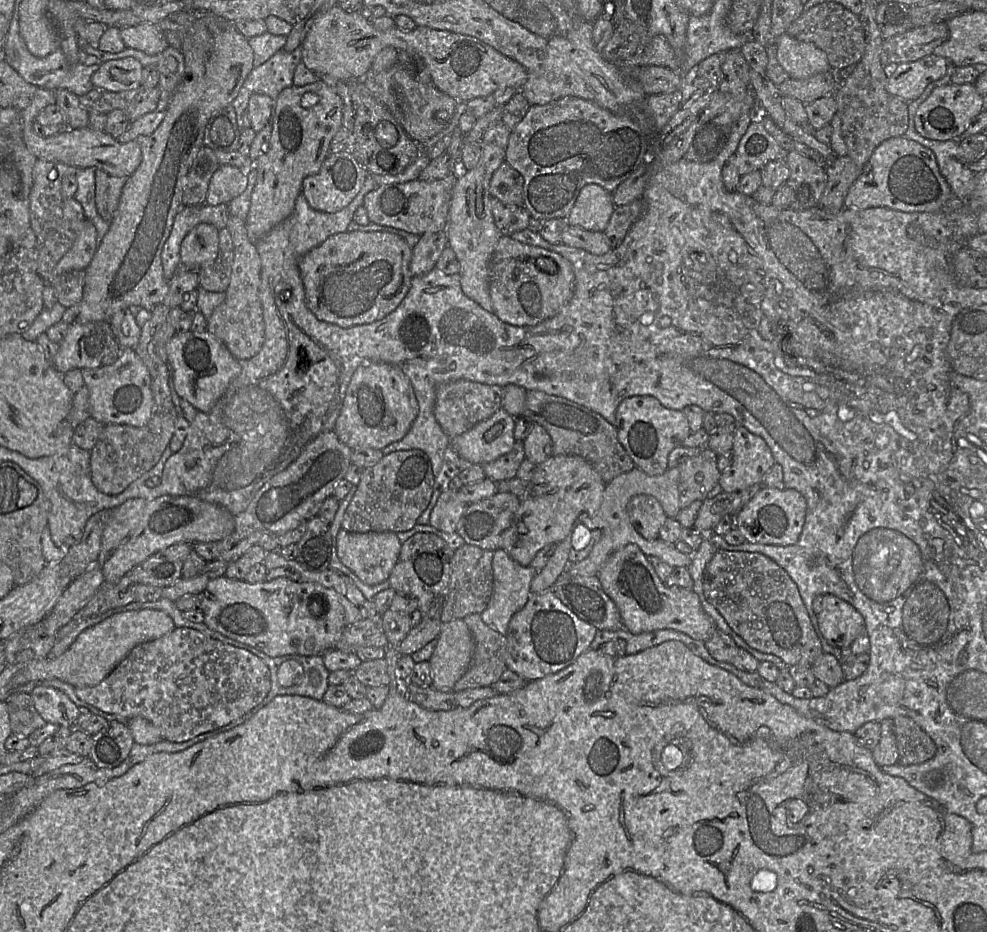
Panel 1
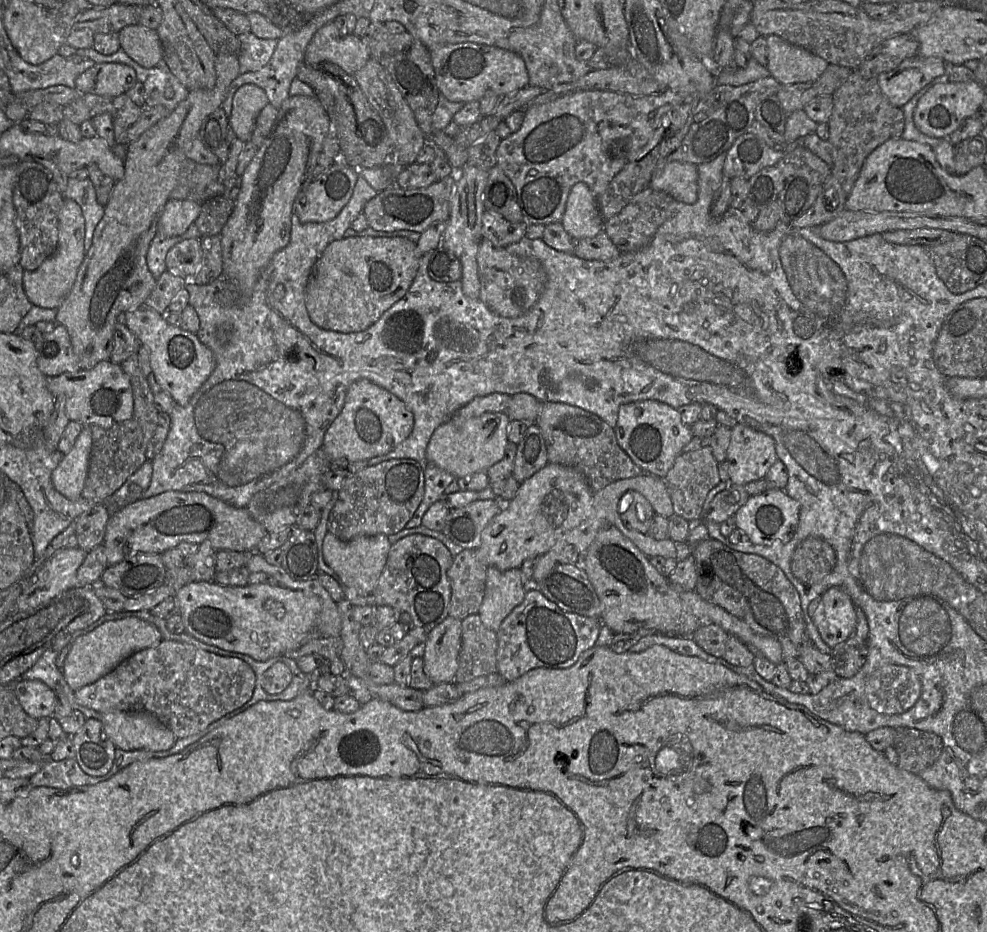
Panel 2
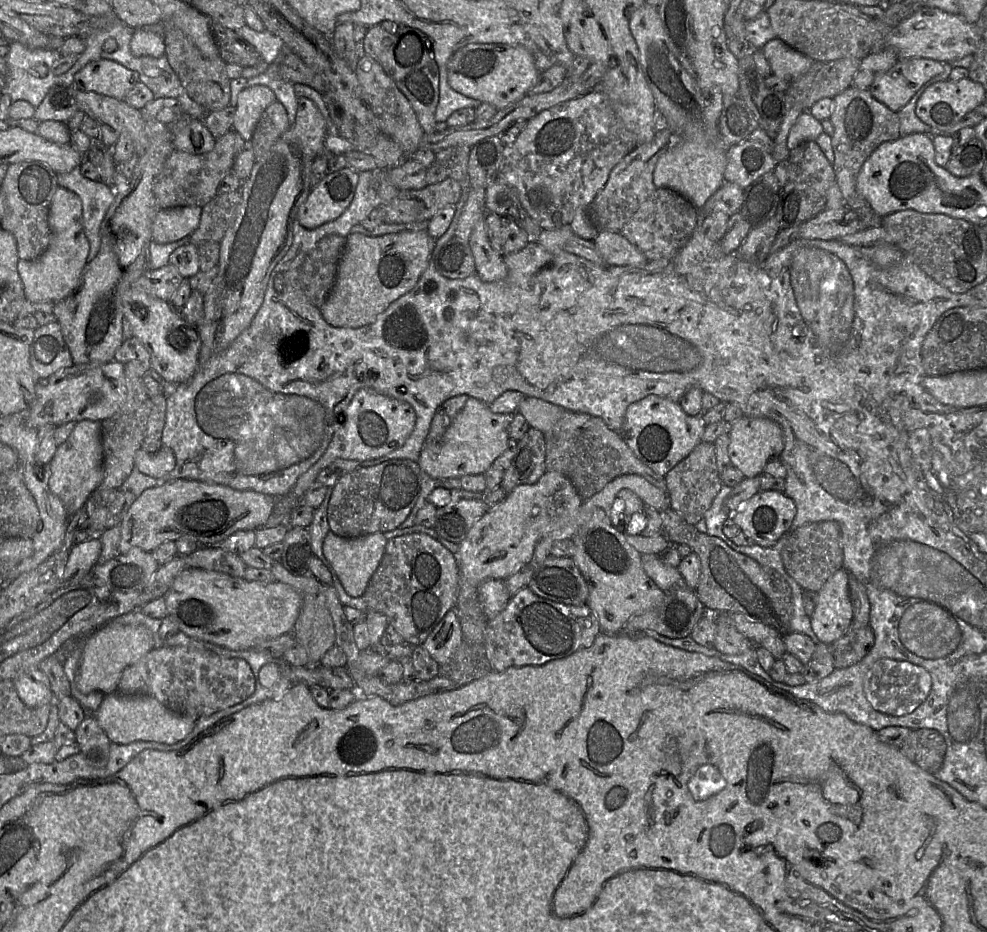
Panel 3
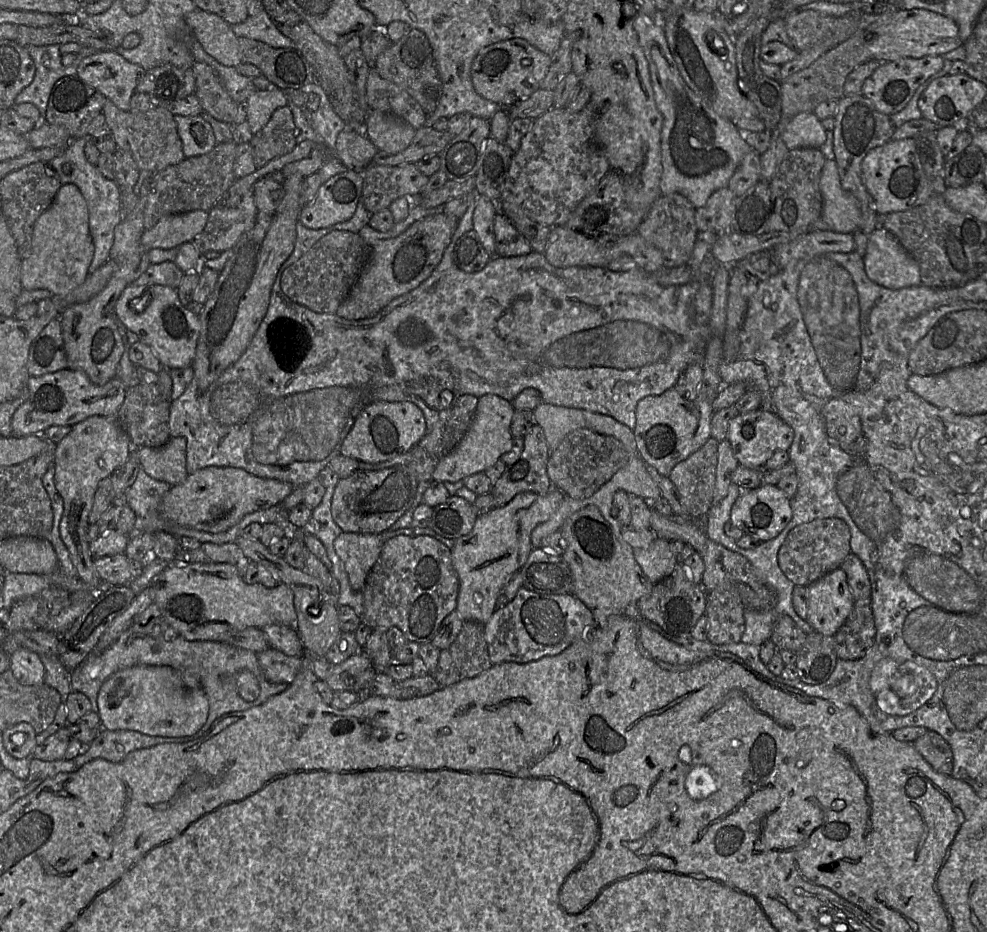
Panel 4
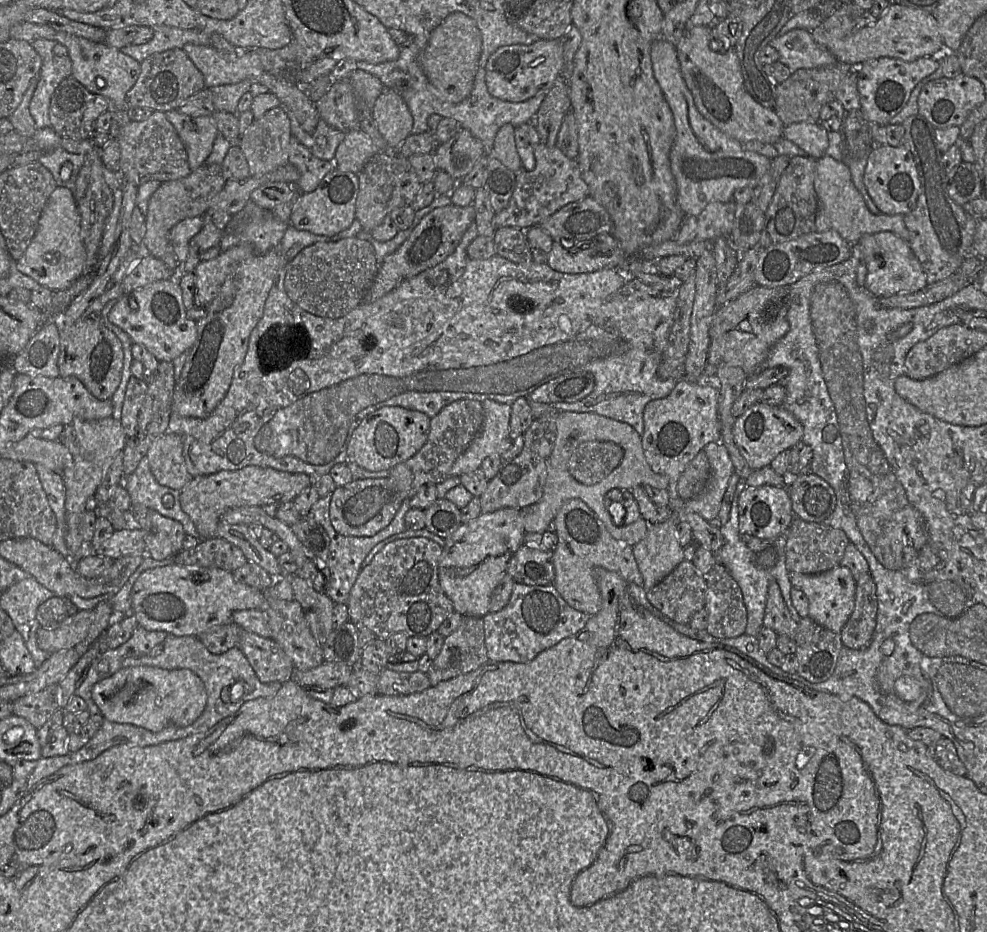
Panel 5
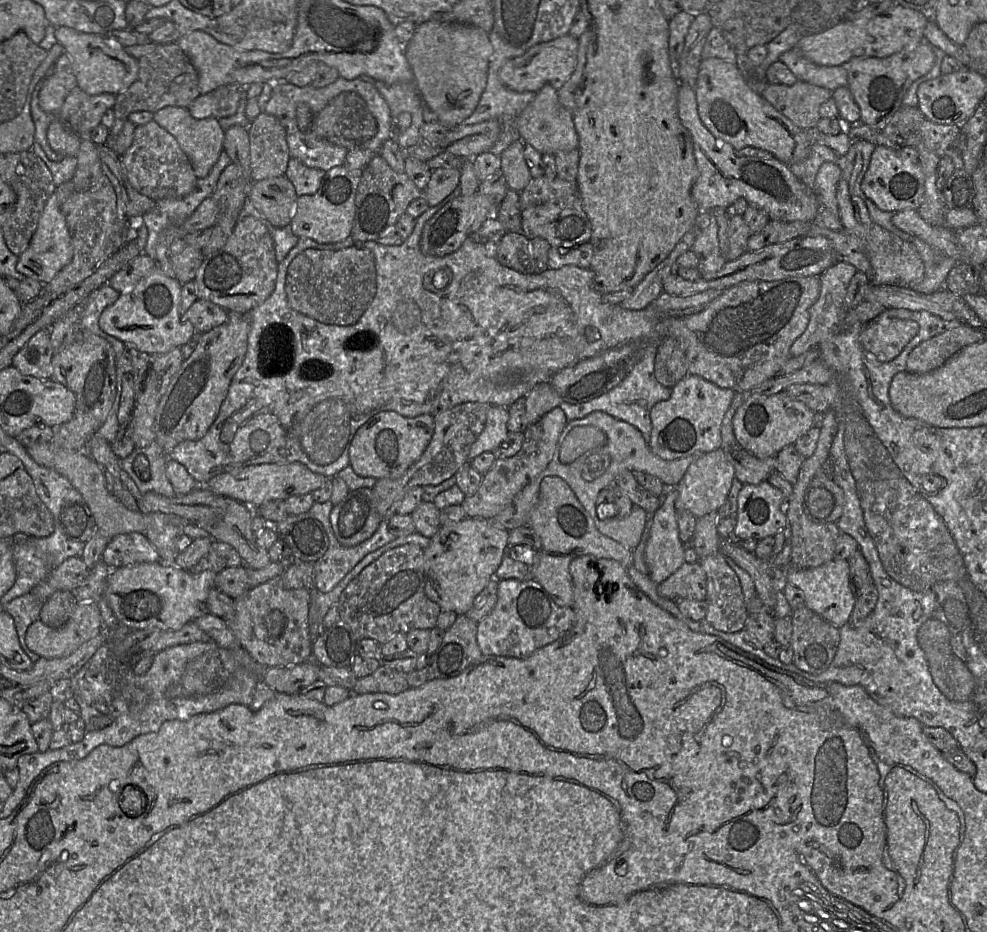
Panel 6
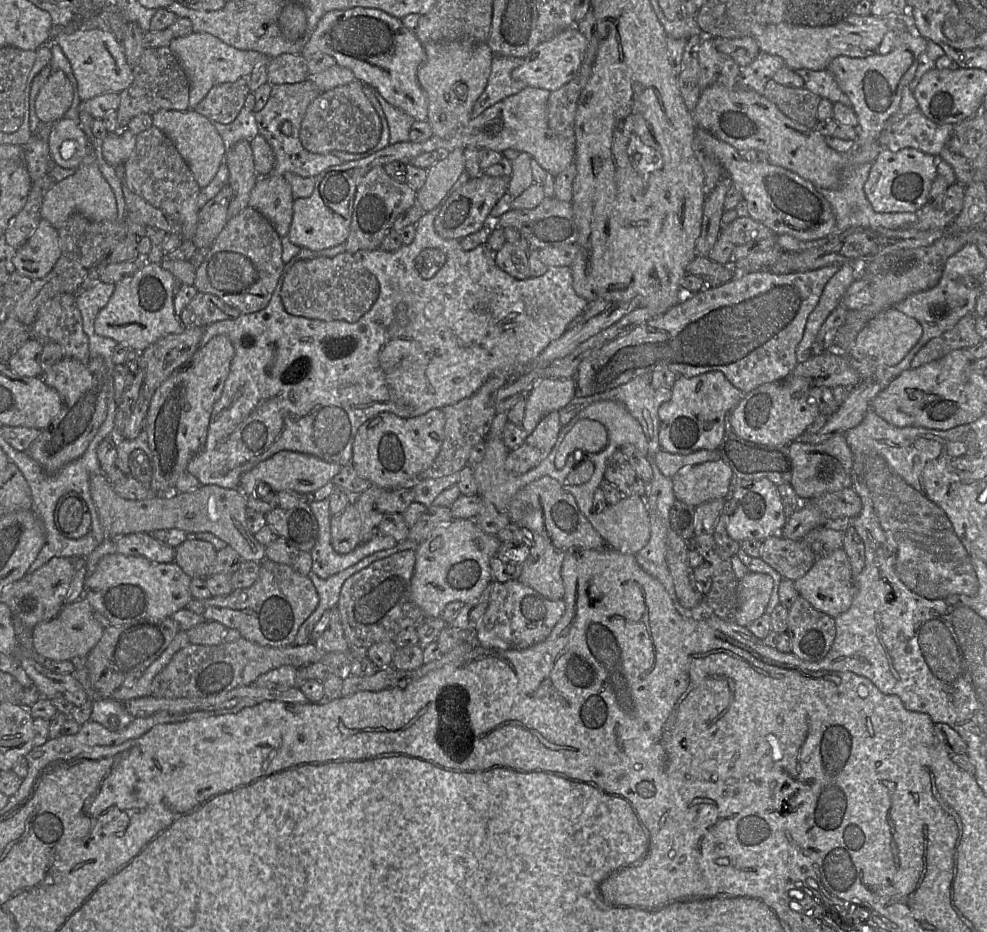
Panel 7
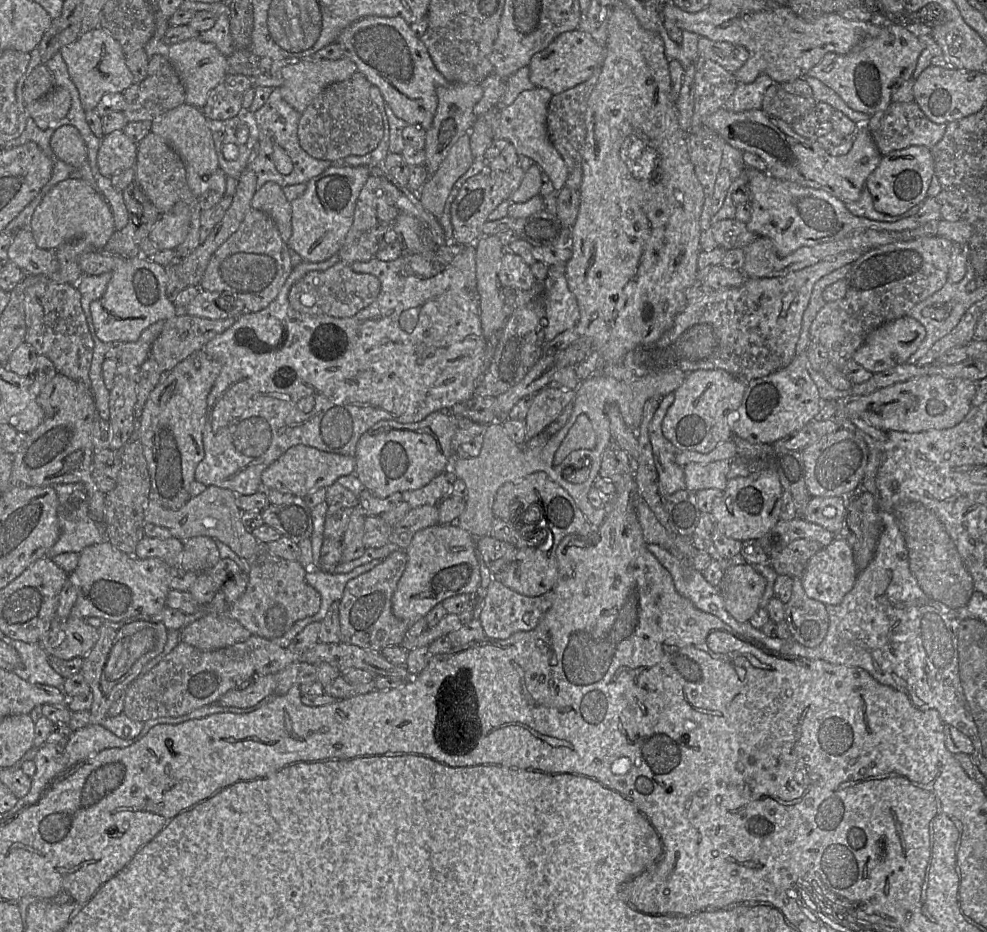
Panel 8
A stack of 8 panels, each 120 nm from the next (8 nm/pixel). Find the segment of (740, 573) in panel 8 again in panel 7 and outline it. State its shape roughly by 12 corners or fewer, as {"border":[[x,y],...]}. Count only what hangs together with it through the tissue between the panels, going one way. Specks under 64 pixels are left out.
{"border":[[748,572],[738,583],[735,622],[747,626],[766,610],[771,576]]}

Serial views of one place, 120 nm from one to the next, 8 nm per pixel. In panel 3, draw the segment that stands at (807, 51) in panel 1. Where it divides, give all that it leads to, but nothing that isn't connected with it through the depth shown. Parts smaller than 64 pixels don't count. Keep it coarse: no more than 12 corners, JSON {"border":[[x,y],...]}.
{"border":[[780,38],[761,49],[772,74],[789,82],[814,62]]}

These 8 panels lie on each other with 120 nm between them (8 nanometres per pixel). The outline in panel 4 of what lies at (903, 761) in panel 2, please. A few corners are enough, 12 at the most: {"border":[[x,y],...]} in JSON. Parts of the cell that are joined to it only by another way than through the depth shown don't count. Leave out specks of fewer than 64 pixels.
{"border":[[933,730],[914,747],[939,773],[951,775],[953,752]]}

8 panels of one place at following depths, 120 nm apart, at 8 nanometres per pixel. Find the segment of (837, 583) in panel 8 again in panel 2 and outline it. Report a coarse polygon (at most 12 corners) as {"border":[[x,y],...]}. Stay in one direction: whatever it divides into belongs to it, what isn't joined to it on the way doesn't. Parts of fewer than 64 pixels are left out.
{"border":[[828,588],[812,620],[833,649],[854,632],[857,606]]}

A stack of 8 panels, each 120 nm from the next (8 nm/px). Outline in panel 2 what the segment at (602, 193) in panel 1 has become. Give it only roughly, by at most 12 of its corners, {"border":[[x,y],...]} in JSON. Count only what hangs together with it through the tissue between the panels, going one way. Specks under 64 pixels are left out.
{"border":[[572,187],[561,224],[575,240],[604,230],[597,197]]}

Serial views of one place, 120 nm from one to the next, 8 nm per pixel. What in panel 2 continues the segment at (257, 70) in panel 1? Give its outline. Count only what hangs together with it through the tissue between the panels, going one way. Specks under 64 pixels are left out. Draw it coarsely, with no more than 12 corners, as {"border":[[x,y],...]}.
{"border":[[309,19],[278,40],[269,62],[240,74],[221,107],[231,115],[244,84],[262,88],[274,107],[289,98],[290,85],[316,32]]}

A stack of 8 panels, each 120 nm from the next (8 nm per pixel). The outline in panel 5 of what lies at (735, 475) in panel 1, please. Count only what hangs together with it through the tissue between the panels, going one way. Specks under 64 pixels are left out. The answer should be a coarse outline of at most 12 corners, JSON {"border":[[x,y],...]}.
{"border":[[757,402],[737,417],[734,441],[753,470],[803,437],[783,405]]}

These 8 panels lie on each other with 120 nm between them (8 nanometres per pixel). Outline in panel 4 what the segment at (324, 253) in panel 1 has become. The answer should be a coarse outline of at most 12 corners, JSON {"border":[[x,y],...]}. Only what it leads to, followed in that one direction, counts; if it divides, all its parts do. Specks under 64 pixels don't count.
{"border":[[434,214],[374,242],[336,315],[371,318],[440,263],[458,222]]}

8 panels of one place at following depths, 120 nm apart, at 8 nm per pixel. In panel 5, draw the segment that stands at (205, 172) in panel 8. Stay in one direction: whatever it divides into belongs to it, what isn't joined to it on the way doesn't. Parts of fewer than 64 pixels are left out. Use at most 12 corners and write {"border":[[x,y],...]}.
{"border":[[176,109],[165,116],[191,171],[205,164],[219,133],[212,117]]}

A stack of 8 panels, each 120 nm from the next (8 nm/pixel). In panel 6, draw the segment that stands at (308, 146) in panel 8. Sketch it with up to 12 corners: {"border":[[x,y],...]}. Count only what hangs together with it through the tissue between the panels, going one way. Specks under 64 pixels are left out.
{"border":[[342,92],[312,130],[350,150],[377,133],[364,99]]}

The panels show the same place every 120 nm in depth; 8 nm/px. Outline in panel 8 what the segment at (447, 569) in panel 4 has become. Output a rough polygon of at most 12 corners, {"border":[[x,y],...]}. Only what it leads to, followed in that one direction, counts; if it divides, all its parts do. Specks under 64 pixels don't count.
{"border":[[396,550],[346,583],[340,642],[379,652],[409,625],[392,597],[406,564]]}

